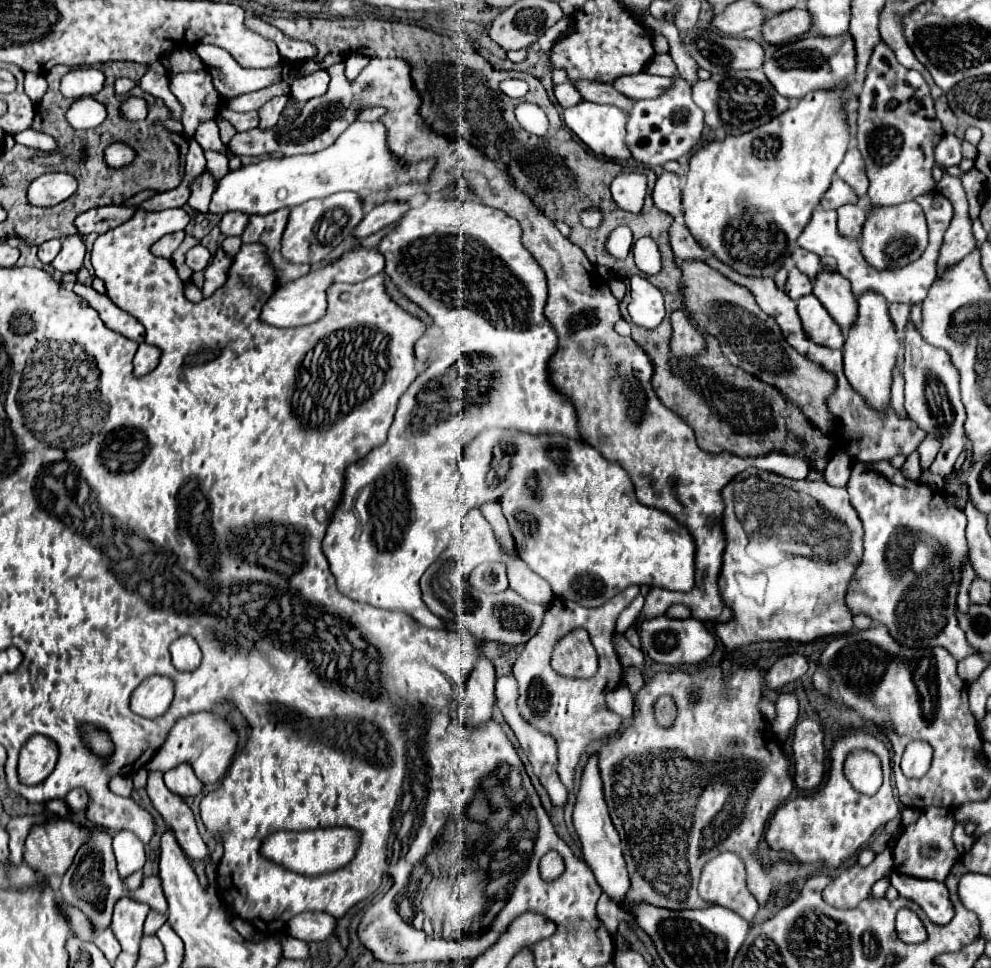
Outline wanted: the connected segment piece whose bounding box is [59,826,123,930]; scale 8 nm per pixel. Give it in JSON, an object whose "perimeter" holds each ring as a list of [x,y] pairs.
{"perimeter":[[[85,826],[85,828],[89,832],[89,840],[77,850],[73,864],[63,876],[59,892],[63,900],[67,900],[69,904],[77,906],[83,914],[87,914],[91,922],[95,922],[97,930],[103,930],[103,926],[111,924],[113,906],[123,896],[123,882],[117,872],[115,854],[111,848],[113,838],[109,836],[109,832],[105,832],[103,828],[91,828],[91,826]]]}

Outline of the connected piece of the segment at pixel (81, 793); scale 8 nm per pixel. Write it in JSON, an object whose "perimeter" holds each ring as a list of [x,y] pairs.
{"perimeter":[[[75,788],[75,790],[71,790],[69,794],[67,794],[67,802],[69,802],[69,808],[71,808],[71,812],[73,814],[79,814],[81,810],[85,810],[87,806],[89,806],[89,802],[87,802],[87,798],[89,798],[89,794],[85,792],[85,790],[81,790],[81,788]]]}

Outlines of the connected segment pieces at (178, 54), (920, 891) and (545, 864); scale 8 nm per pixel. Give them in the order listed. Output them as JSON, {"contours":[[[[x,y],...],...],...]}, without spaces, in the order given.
{"contours":[[[[179,48],[179,50],[171,52],[169,56],[163,58],[163,64],[165,64],[165,68],[171,70],[171,74],[197,71],[199,68],[203,68],[203,62],[197,56],[197,52],[189,50],[189,48]]],[[[893,872],[891,886],[897,888],[901,896],[917,902],[935,924],[949,924],[951,918],[955,916],[953,904],[949,900],[949,890],[943,882],[919,880]]],[[[547,852],[547,856],[541,858],[539,874],[543,876],[543,880],[555,880],[563,874],[563,870],[565,870],[563,858],[557,852]]]]}

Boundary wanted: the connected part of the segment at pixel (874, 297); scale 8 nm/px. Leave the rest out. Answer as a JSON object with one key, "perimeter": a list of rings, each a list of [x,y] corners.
{"perimeter":[[[873,290],[863,292],[857,298],[857,318],[847,330],[845,346],[843,346],[843,362],[845,362],[845,376],[849,384],[877,410],[889,406],[891,394],[891,372],[897,360],[899,340],[895,336],[895,324],[889,316],[887,300]]]}

